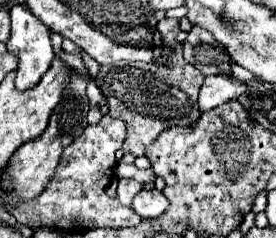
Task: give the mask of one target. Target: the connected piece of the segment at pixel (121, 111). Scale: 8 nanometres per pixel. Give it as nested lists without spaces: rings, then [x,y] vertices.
[[[178,51],[172,53],[168,67],[154,63],[138,63],[128,67],[102,65],[94,83],[106,97],[110,105],[110,115],[124,119],[128,125],[128,135],[122,149],[140,157],[164,129],[174,125],[194,125],[194,121],[200,117],[198,91],[202,87],[202,81],[204,75],[196,67],[188,65],[182,57],[182,51]]]

